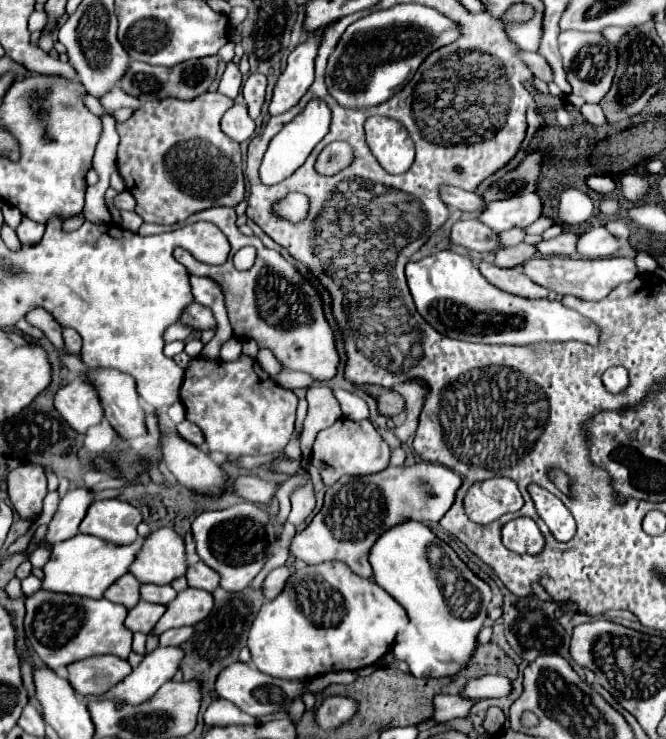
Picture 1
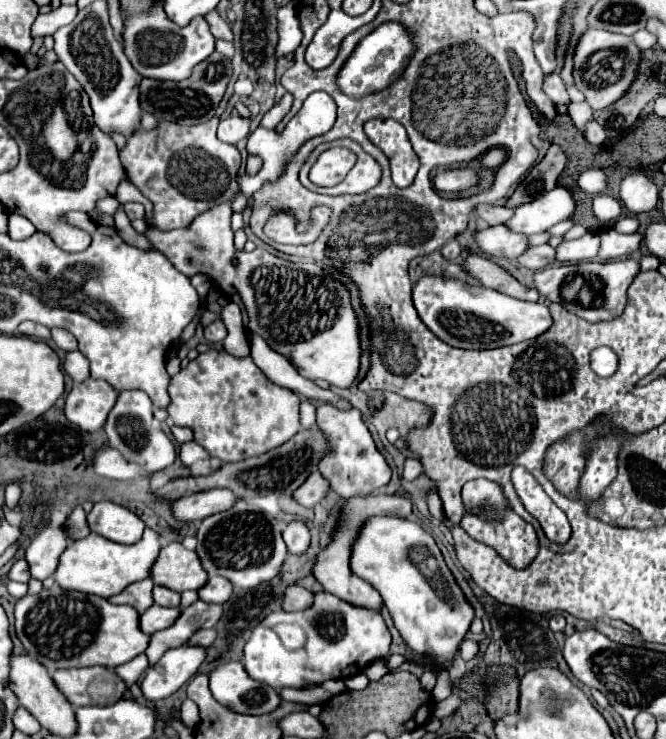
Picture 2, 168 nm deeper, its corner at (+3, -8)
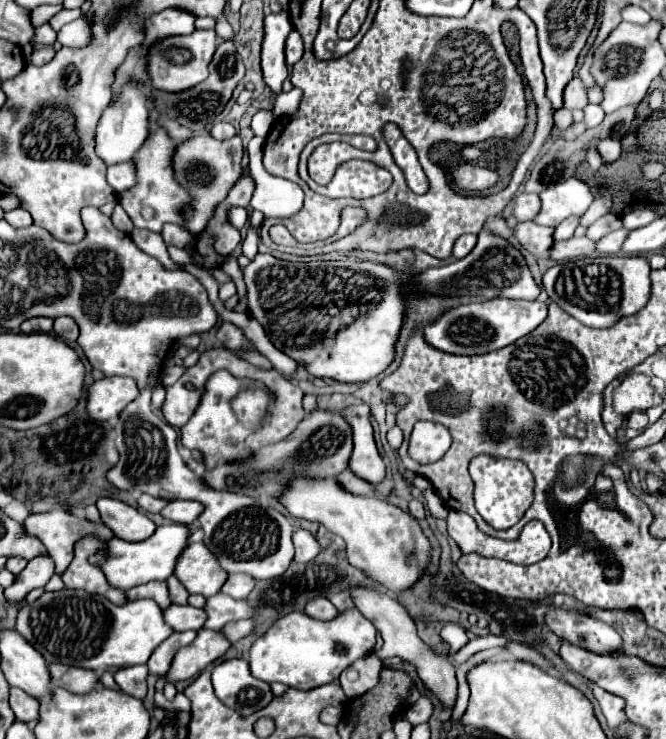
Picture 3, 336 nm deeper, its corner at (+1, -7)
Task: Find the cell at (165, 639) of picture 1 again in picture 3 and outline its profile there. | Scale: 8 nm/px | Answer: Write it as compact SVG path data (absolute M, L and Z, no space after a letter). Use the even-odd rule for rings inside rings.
M247 619L247 621L235 621L235 623L227 623L227 627L223 627L221 631L227 635L227 639L231 641L231 643L235 643L235 641L239 641L239 639L243 639L243 637L247 637L247 635L251 635L253 631L255 631L255 623L251 623L251 619Z

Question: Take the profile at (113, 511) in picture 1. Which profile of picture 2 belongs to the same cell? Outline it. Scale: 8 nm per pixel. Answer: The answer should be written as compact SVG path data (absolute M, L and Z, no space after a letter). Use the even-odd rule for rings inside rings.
M97 502L87 514L87 526L91 532L117 544L135 544L145 530L139 516L113 502Z

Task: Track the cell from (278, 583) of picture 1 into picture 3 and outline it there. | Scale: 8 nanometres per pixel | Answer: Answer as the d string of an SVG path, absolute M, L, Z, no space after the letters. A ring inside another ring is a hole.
M319 597L319 599L311 599L311 603L307 603L305 613L309 617L321 619L321 621L329 621L329 619L335 619L339 615L339 609L329 599Z

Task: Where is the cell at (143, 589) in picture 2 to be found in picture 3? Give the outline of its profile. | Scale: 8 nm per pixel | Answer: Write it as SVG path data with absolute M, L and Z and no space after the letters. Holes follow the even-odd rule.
M149 581L149 583L143 583L143 585L131 587L127 591L127 597L129 597L129 601L135 601L135 599L155 599L163 609L167 609L171 605L169 589L167 589L165 581Z

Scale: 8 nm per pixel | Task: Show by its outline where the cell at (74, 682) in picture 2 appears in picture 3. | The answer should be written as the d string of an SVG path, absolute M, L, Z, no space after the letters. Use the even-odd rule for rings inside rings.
M51 663L49 665L49 673L51 673L51 685L63 687L69 693L77 693L77 695L95 689L95 685L99 681L93 671L87 671L87 669L81 669L81 667L63 665L63 663Z

